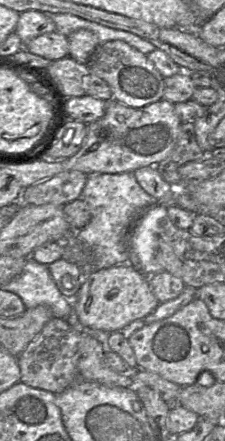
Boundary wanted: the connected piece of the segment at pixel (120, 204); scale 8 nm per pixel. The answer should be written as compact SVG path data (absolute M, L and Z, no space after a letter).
M133 173L89 175L81 194L91 211L90 222L77 232L77 238L88 244L94 251L91 270L100 270L125 264L129 252L125 249L122 236L132 213L141 206L157 204L157 200L147 194L138 184Z

